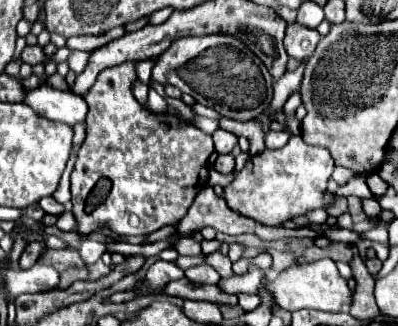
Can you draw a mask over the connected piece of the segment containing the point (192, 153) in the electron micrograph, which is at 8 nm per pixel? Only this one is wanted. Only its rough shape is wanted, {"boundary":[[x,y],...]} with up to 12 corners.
{"boundary":[[135,63],[83,93],[73,231],[175,225],[211,135],[147,111]]}

